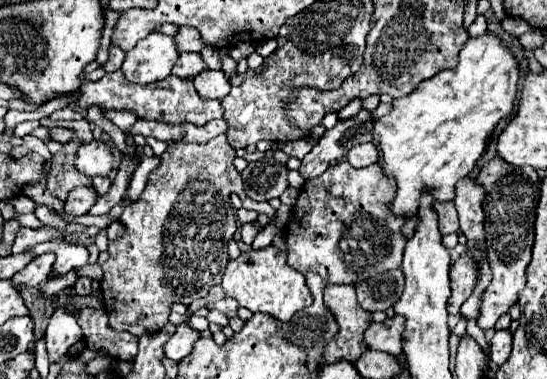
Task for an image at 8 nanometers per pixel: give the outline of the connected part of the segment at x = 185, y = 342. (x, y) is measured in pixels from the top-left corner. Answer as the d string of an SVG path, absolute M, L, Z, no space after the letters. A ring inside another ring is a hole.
M189 319L185 323L181 323L175 331L175 335L165 343L165 357L173 359L173 361L181 361L185 355L191 353L195 341L201 339L201 333L189 327Z

